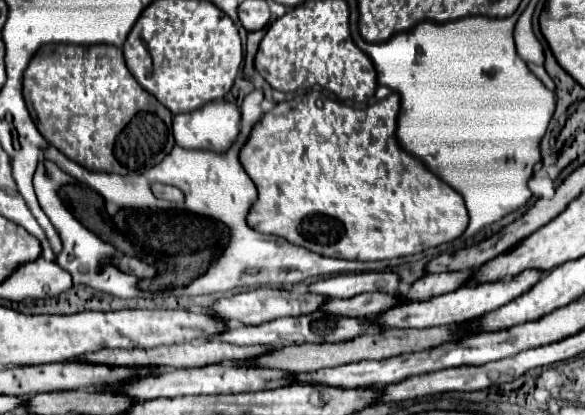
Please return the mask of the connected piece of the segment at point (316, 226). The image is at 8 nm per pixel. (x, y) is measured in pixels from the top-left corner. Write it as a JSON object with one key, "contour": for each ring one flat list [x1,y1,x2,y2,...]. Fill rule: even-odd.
{"contour":[[310,91,276,103,254,125,238,155,244,171,258,189,258,199,246,217,248,225,322,257,352,261,380,261,364,257,404,257,460,237,468,225,464,199,428,171,422,161,398,147,394,135,398,109,398,93,390,93,386,99,364,109,346,107,322,91]]}

